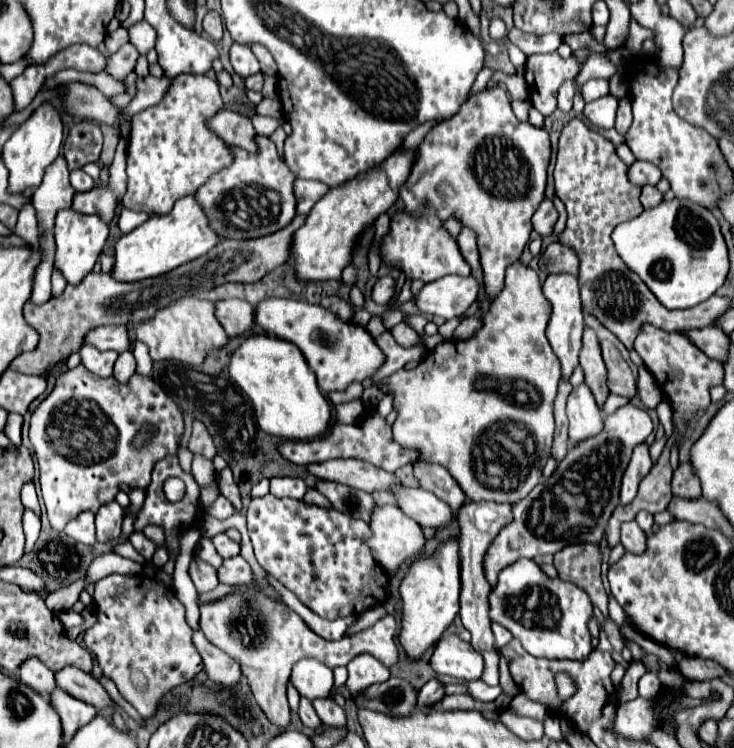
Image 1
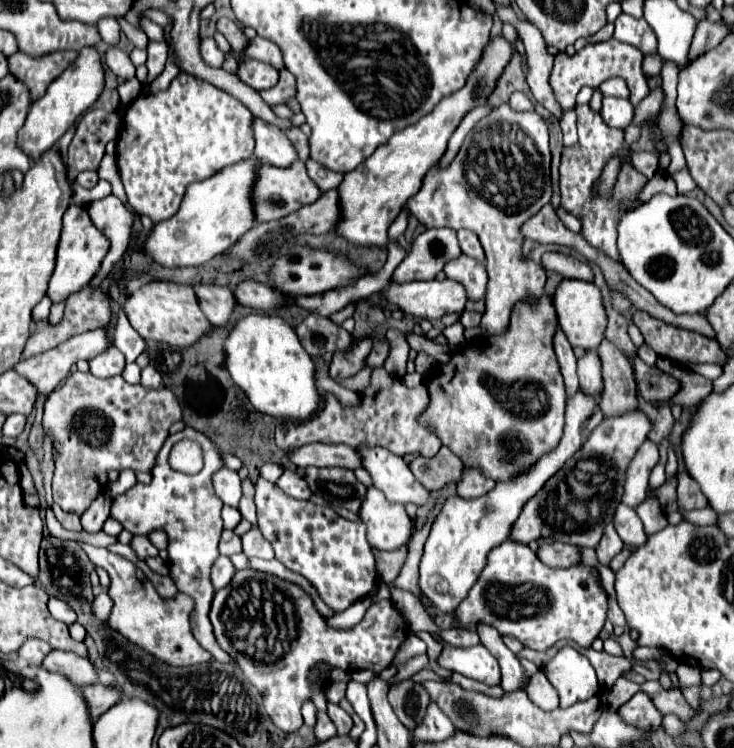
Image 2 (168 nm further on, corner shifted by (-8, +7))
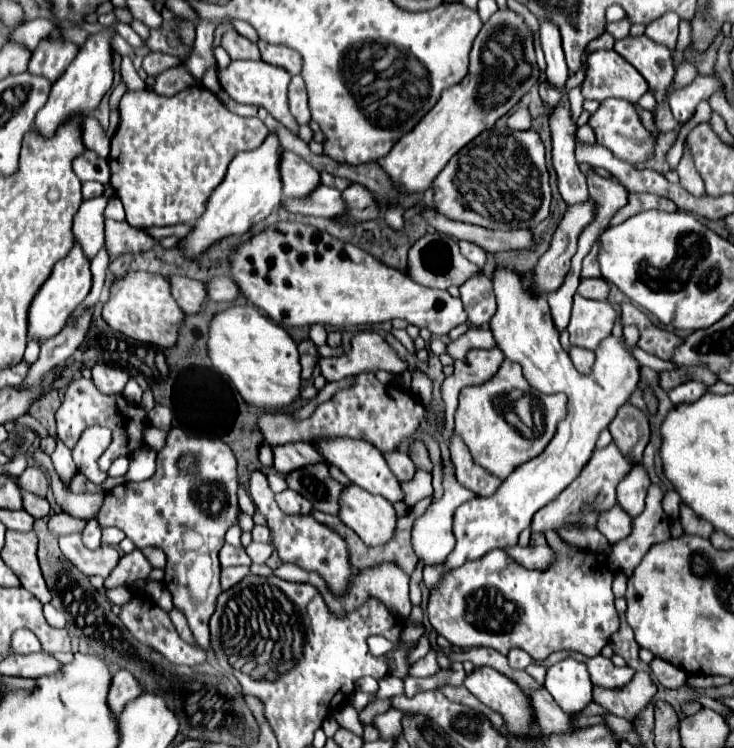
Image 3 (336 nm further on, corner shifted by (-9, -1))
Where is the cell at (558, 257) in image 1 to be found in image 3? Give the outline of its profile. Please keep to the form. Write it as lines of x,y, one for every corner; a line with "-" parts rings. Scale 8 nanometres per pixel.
582,278
578,286
578,294
592,300
606,300
608,284
602,278

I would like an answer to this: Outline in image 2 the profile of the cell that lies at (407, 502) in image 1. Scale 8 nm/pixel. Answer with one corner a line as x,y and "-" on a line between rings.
359,446
361,466
371,474
373,486
391,502
425,504
429,492
413,478
409,466
401,456
385,450
383,446

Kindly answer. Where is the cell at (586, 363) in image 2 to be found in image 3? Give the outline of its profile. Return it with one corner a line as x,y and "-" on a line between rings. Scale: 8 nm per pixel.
572,346
572,348
570,348
570,358
572,358
572,362
574,362
574,366
576,366
576,370
578,370
580,374
590,374
596,356
594,356
594,352
590,352
590,350
582,350
582,348

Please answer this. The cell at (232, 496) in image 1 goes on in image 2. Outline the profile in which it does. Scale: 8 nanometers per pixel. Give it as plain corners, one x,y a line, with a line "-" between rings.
243,480
243,498
241,498
241,504
239,504
239,512
243,514
245,520
249,520
253,526
257,524
255,522
255,504
253,504
253,484
247,480

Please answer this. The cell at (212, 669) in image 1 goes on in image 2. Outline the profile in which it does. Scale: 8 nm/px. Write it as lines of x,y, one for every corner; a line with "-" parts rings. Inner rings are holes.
187,426
185,430
169,436
163,444
163,448
157,454
155,466
153,466
153,480
149,484
137,484
129,488
125,494
117,496
111,504
111,518
121,522
125,530
129,530
133,536
135,534
149,534
151,530
163,530
169,536
169,576
175,582
177,590
191,596
195,602
195,608
191,612
191,632
195,640
217,660
217,662
233,662
219,646
213,636
213,628
209,622
209,608
213,600
213,584
211,584
211,566
215,564
219,556
219,536
223,532
223,522
221,522
221,508
223,502
213,490
213,480
211,476
223,468
223,458
221,450
217,444
207,438
203,432
193,430
-
191,438
201,444
203,456
205,456
205,466
199,474
183,474
171,470
167,456
169,450
175,442

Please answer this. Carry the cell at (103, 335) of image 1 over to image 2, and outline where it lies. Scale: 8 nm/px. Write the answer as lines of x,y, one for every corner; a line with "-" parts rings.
99,328
95,332
91,330
91,332
85,332
85,334
73,336
67,342
63,342
61,346
55,346
53,350
47,350
45,354
35,354
33,358
23,358
13,366
13,370
19,376
27,378
35,386
37,396
49,396
59,386
59,382
69,374
69,370
75,362
91,360
91,358
95,358
97,354
101,354
105,350
107,350
107,334
105,334
105,328

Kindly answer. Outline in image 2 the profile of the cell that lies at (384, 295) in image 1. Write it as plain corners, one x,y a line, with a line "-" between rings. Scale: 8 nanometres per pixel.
429,228
419,234
403,262
393,272
393,282
433,280
447,262
461,256
455,230

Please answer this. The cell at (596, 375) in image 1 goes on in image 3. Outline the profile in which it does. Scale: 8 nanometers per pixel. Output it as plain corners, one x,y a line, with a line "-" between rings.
626,402
620,406
608,430
612,434
612,440
618,444
618,448
638,464
642,460
642,452
650,438
648,416
632,402

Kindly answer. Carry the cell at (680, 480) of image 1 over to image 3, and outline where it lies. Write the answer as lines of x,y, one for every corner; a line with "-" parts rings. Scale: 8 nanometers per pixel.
680,504
680,522
686,534
698,534
708,538
714,530
714,526
710,526
710,522
706,522
704,518
698,518
698,514
694,514
694,510
690,510
690,506

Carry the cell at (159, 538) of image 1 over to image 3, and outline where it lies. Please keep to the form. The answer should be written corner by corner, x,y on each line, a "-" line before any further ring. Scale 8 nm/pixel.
144,548
142,554
148,558
148,562
150,562
154,568
164,568
164,566
166,566
166,556
164,556
158,548

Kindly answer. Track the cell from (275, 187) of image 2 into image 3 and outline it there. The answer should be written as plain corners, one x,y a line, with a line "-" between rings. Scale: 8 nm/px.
320,184
310,198
302,198
302,202
282,202
286,212
304,214
304,216
322,216
322,218
336,218
344,214
344,202
338,190

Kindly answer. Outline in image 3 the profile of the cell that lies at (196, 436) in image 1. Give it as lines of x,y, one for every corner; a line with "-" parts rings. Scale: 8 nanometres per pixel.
244,484
238,486
238,504
240,504
240,508
242,508
246,514
250,514
250,516
254,514
254,504
252,504
252,500
250,500

